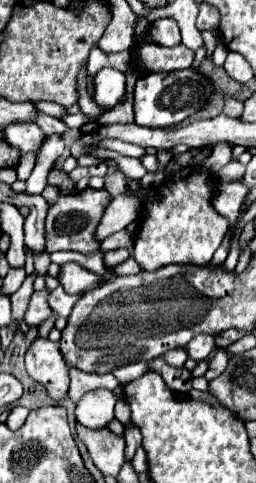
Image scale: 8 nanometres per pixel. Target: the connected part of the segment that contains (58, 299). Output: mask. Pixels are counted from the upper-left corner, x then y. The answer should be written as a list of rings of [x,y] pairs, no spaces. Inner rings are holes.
[[[62,286],[50,290],[50,294],[48,294],[48,304],[50,304],[50,308],[52,308],[58,316],[64,316],[64,318],[70,316],[70,310],[72,310],[72,306],[76,304],[76,300],[80,300],[80,296],[78,296],[78,294],[76,294],[76,296],[66,294]]]

